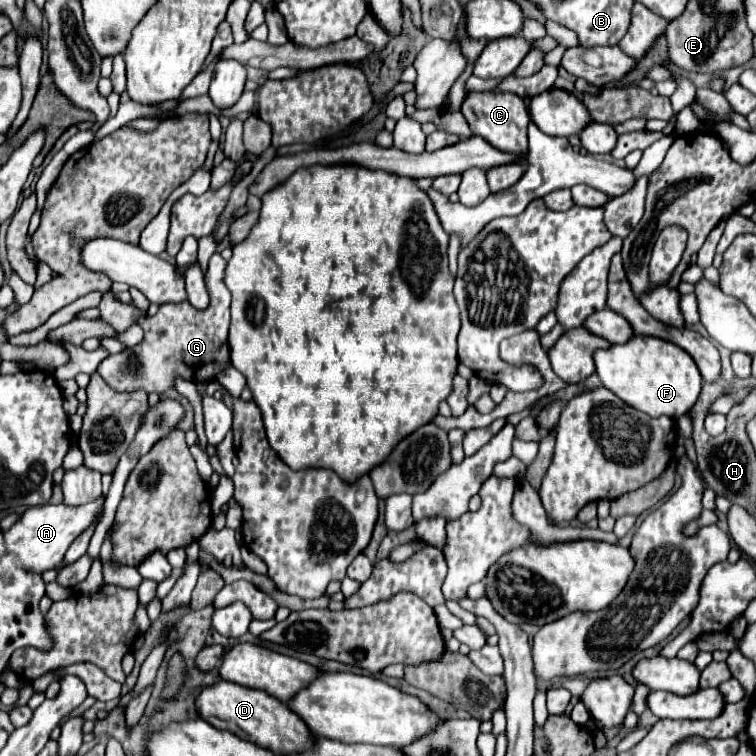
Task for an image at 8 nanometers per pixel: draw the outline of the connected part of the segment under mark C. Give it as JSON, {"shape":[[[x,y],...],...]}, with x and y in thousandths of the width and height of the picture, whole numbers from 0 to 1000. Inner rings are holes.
{"shape":[[[619,122],[616,132],[611,138],[611,151],[622,164],[624,177],[638,180],[643,188],[648,188],[653,196],[680,204],[680,209],[696,209],[698,206],[698,164],[701,164],[701,151],[693,138],[693,132],[683,124],[675,122]]]}

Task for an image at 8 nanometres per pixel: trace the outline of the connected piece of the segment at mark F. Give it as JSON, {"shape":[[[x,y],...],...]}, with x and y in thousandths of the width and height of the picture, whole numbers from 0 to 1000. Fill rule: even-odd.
{"shape":[[[839,444],[828,455],[812,455],[807,460],[788,463],[786,479],[796,508],[807,519],[812,519],[831,537],[849,542],[862,553],[876,548],[897,553],[918,537],[926,521],[929,497],[913,468],[889,452],[865,444]]]}

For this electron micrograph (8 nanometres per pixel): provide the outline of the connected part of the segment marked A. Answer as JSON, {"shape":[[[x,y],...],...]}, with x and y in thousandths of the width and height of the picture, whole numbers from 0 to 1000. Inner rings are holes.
{"shape":[[[135,656],[114,669],[85,669],[85,667],[56,667],[56,669],[45,669],[37,672],[24,690],[19,690],[19,696],[13,701],[5,704],[5,717],[8,717],[8,728],[13,728],[21,738],[24,746],[32,754],[45,754],[48,759],[56,759],[61,754],[69,751],[79,751],[82,749],[82,738],[87,733],[87,728],[93,725],[93,720],[98,717],[98,712],[111,704],[124,685],[132,677],[135,669]]]}

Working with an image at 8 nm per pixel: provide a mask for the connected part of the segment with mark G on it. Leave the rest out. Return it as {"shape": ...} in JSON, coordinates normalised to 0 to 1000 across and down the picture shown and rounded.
{"shape":[[[286,333],[272,357],[272,381],[278,402],[270,410],[257,407],[251,399],[214,402],[209,415],[185,418],[183,429],[190,437],[190,450],[177,460],[164,460],[156,468],[146,468],[130,484],[130,495],[153,519],[206,519],[217,521],[230,513],[233,500],[251,505],[280,505],[288,495],[307,487],[302,463],[302,429],[304,429],[304,386],[294,373],[299,344]]]}

